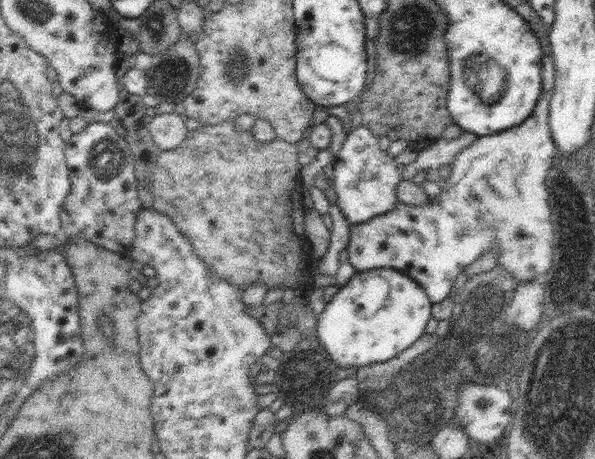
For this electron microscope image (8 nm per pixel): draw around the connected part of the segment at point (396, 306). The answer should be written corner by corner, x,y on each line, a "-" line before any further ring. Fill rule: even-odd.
392,267
357,272
326,303
317,320
317,337
340,367
363,367
389,361
413,345
431,319
431,306
424,289
408,275

